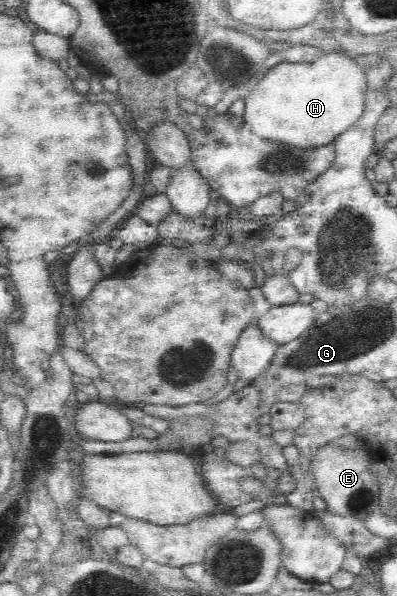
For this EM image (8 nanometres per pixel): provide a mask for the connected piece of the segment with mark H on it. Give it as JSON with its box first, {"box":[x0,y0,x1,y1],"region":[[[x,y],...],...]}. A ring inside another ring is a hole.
{"box":[244,54,366,147],"region":[[[322,54],[312,63],[278,63],[246,95],[244,122],[268,142],[320,147],[333,142],[362,116],[366,89],[366,71],[346,54]]]}

